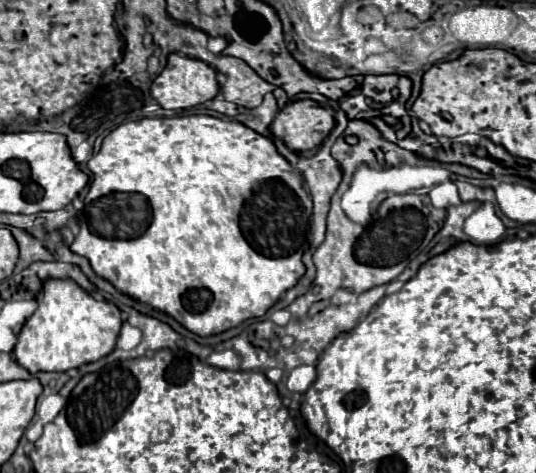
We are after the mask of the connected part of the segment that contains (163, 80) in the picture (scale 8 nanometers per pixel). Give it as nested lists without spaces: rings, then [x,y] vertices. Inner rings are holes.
[[[177,53],[169,55],[167,67],[157,75],[157,79],[151,85],[151,95],[163,109],[189,109],[213,99],[217,93],[219,93],[219,83],[215,69],[211,69],[207,63],[199,59],[191,59]]]

